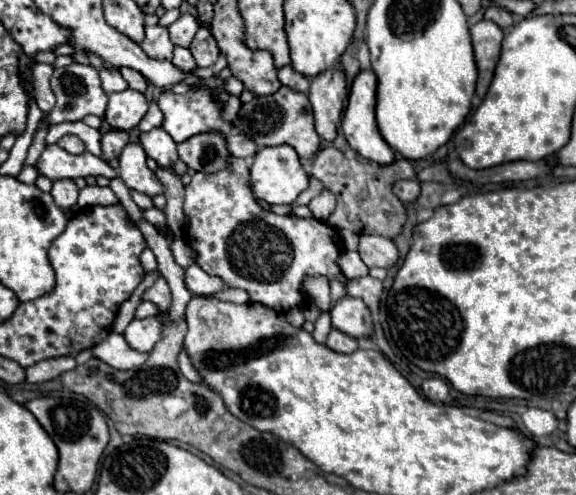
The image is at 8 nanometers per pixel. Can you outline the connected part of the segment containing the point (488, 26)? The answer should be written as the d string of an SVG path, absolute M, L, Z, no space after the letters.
M482 19L474 27L470 27L470 35L472 35L472 45L474 45L476 65L478 65L476 95L484 97L494 77L494 67L500 57L500 43L504 39L504 33L494 21Z

